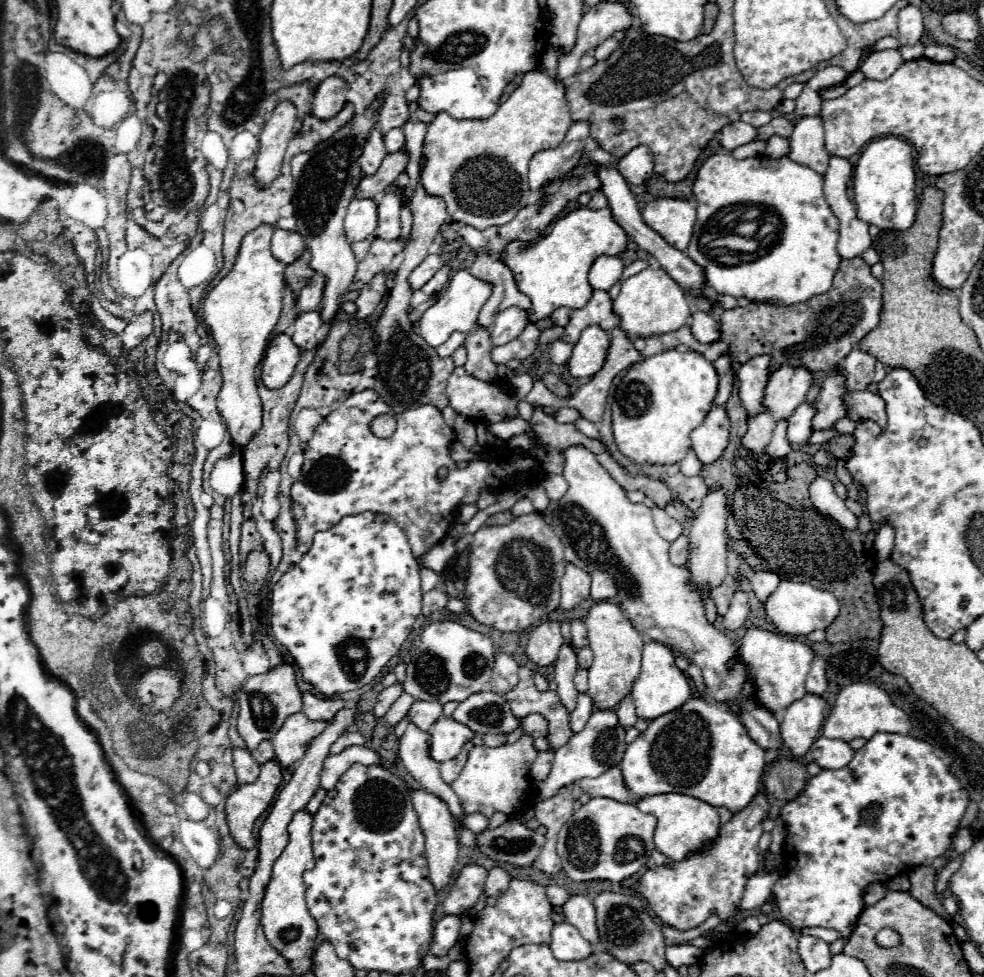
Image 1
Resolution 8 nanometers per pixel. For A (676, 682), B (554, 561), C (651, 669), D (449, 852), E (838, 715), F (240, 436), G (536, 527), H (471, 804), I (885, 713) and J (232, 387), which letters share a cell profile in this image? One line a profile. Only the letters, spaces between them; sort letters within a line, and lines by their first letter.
A C
B G
D
E I
F J
H

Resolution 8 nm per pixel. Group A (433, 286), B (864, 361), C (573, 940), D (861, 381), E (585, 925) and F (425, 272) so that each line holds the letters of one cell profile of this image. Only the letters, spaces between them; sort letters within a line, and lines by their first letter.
A
B D
C
E
F

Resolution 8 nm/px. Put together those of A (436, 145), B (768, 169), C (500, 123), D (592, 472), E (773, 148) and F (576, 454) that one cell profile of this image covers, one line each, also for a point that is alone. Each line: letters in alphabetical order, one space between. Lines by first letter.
A C
B
D F
E

